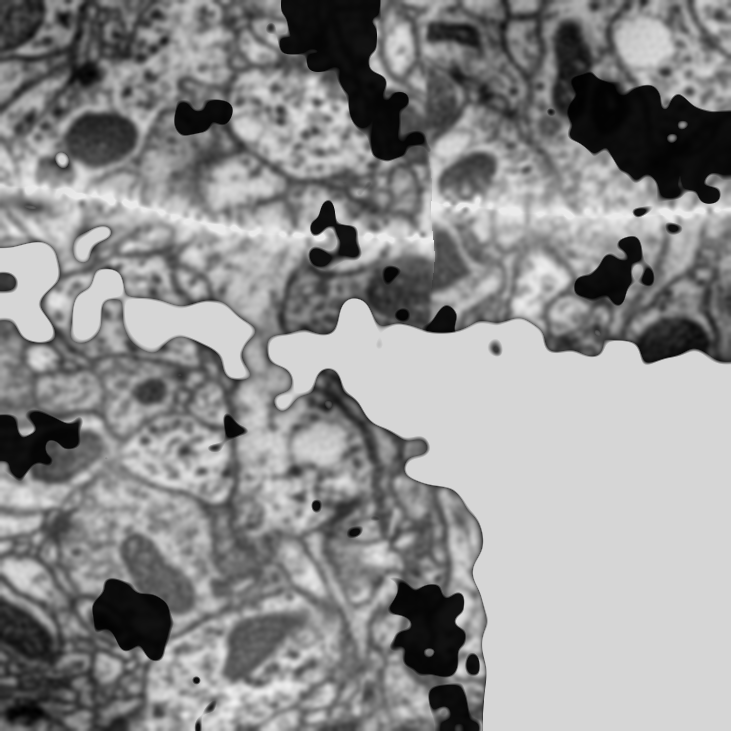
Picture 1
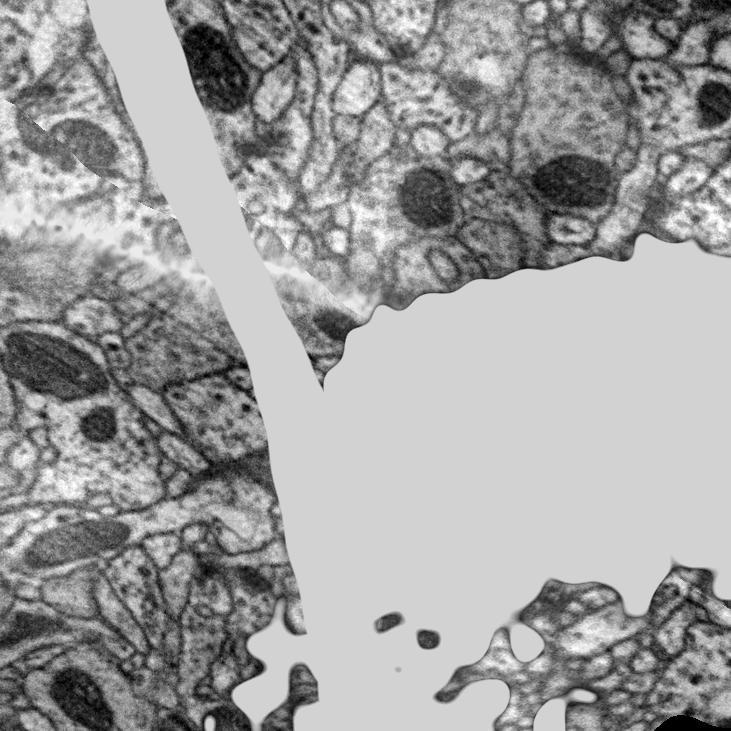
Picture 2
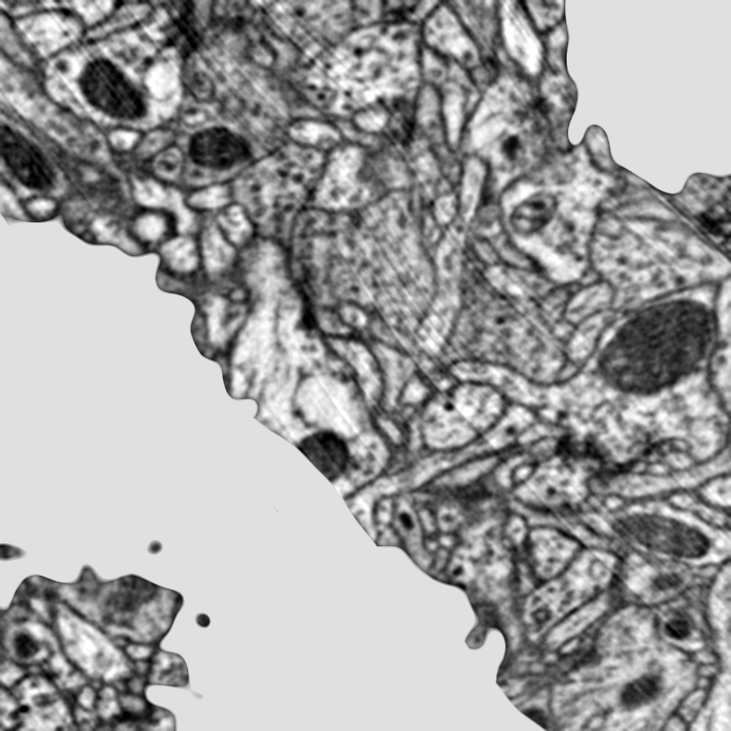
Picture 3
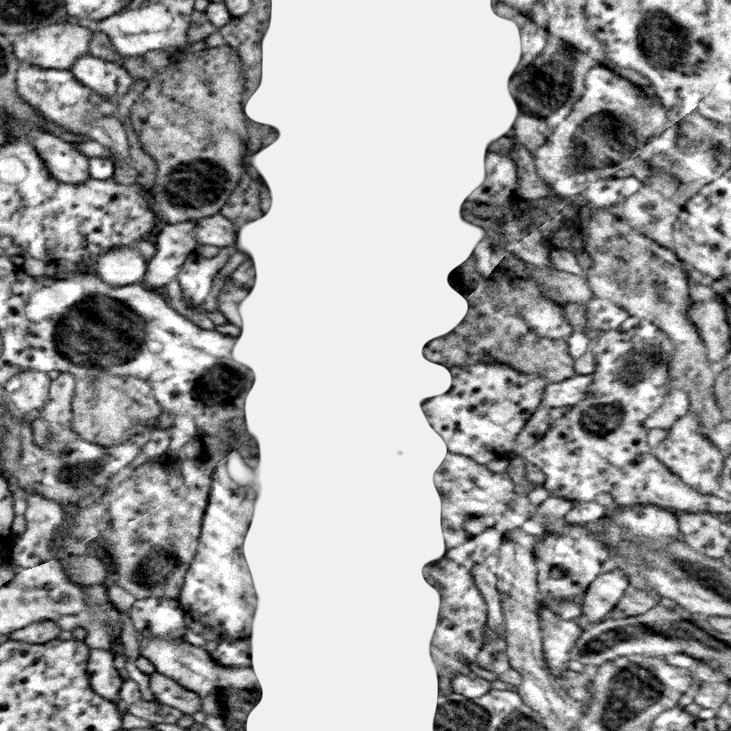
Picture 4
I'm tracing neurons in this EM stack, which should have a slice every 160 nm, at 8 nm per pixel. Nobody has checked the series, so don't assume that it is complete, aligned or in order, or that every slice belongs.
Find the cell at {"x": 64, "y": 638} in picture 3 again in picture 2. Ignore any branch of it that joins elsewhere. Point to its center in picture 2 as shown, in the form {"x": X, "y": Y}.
{"x": 596, "y": 630}

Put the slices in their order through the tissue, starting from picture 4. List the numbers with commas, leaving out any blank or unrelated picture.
4, 2, 3, 1

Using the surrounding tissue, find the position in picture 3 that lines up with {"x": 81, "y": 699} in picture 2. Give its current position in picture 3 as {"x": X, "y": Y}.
{"x": 646, "y": 680}

